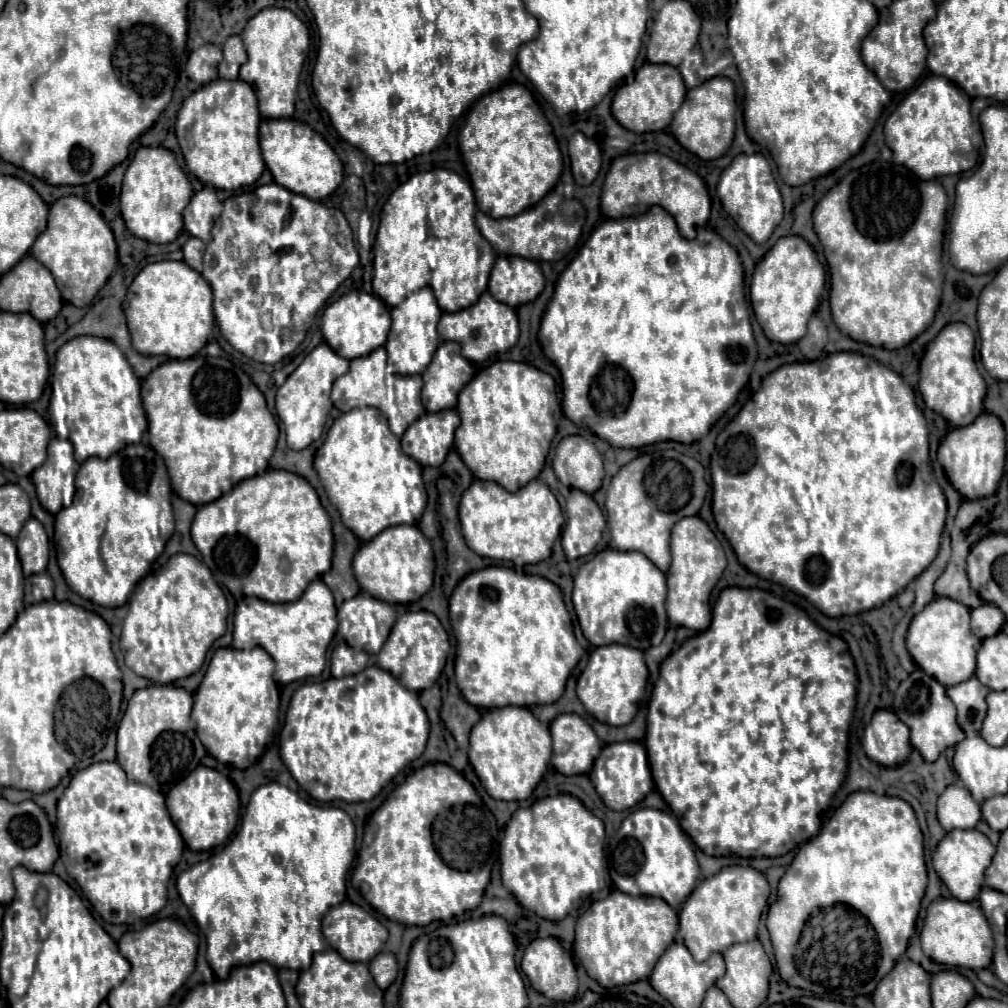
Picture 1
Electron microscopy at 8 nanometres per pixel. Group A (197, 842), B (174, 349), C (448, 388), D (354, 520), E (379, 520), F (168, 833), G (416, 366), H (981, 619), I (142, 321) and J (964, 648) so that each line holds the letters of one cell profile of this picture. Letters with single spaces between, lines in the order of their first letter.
A
B I
C
D E
F
G
H
J

